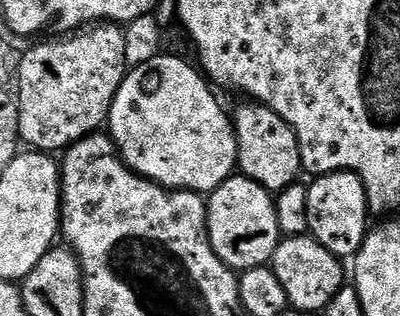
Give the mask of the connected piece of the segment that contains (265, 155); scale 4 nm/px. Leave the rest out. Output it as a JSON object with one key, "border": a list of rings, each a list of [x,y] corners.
{"border":[[[243,101],[233,111],[237,149],[239,150],[238,170],[248,179],[257,181],[266,191],[280,193],[297,183],[303,171],[303,158],[295,131],[273,109],[263,103]]]}

